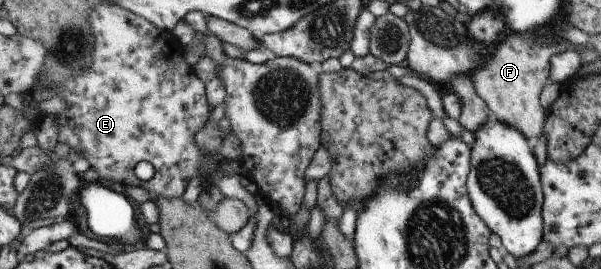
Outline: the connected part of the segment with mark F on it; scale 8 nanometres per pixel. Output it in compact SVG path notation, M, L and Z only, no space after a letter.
M506 33L492 46L486 60L469 76L476 96L480 96L493 119L518 130L526 138L538 138L542 134L547 110L539 103L542 87L549 82L550 58L575 48L559 38L532 38L522 34Z

